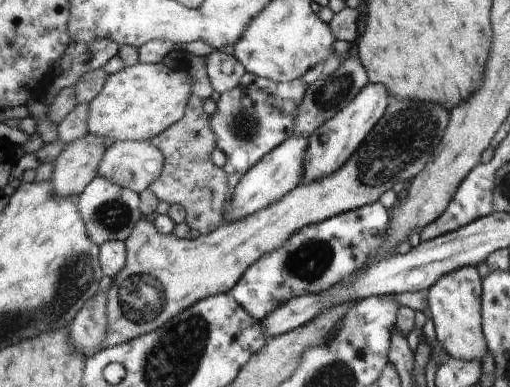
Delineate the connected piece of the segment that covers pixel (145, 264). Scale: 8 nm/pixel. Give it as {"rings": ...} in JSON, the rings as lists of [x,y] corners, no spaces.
{"rings":[[[393,98],[393,103],[389,103],[389,115],[385,115],[385,119],[380,119],[381,127],[377,127],[377,131],[369,135],[369,143],[365,143],[365,147],[361,147],[357,155],[353,154],[353,163],[349,163],[349,167],[341,166],[335,174],[319,182],[306,186],[301,184],[265,210],[238,222],[222,223],[211,234],[201,234],[196,239],[178,238],[172,233],[163,234],[153,222],[141,217],[131,235],[124,241],[127,252],[125,267],[113,277],[107,292],[108,335],[99,349],[148,334],[166,324],[171,318],[175,318],[183,310],[187,310],[189,306],[205,298],[227,293],[239,283],[249,267],[257,263],[262,256],[279,250],[293,234],[305,226],[324,222],[351,210],[359,210],[360,207],[377,202],[381,194],[391,190],[398,181],[415,178],[428,165],[437,146],[443,141],[450,117],[450,111],[438,103]]]}

